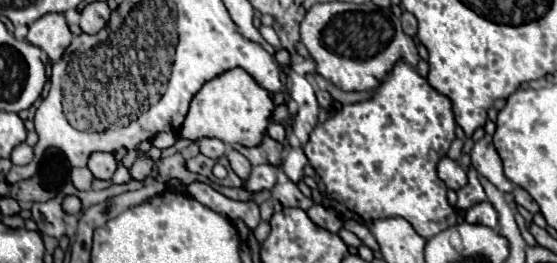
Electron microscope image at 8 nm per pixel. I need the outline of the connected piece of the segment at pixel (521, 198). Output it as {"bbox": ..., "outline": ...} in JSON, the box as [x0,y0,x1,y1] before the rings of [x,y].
{"bbox":[514,188,540,214],"outline":[[[514,188],[514,198],[516,198],[516,204],[520,204],[520,206],[524,206],[530,214],[538,214],[540,212],[540,208],[538,208],[538,204],[532,200],[532,196],[526,192],[526,190],[522,190],[522,188]]]}

